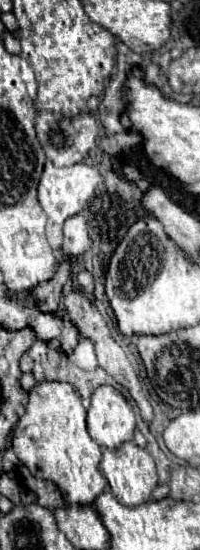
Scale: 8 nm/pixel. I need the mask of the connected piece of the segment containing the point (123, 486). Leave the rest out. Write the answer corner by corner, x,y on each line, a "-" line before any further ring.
127,442
123,444
119,450
109,450
105,448
103,450
103,460
99,464
103,476
107,478
109,486
111,486
111,492
117,496
117,500
125,506
139,506
139,504
145,504
151,496
151,492
155,490
159,478
157,478
157,468
155,468
155,462
151,458
151,454
143,448
139,448
137,444
133,442

